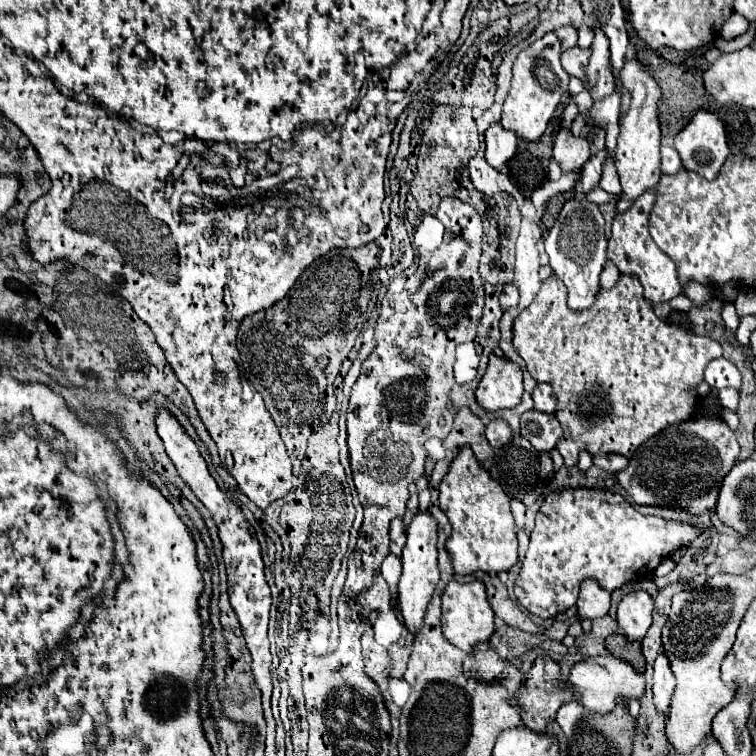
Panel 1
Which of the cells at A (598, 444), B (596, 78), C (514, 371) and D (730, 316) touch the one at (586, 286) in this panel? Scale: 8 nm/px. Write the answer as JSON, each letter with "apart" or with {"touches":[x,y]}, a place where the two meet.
{"A":{"touches":[566,295]},"B":"apart","C":"apart","D":"apart"}

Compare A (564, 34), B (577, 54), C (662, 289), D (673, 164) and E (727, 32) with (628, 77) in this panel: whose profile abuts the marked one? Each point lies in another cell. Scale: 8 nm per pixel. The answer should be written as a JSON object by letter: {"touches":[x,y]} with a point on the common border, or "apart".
{"A":"apart","B":"apart","C":{"touches":[635,200]},"D":{"touches":[660,161]},"E":"apart"}

